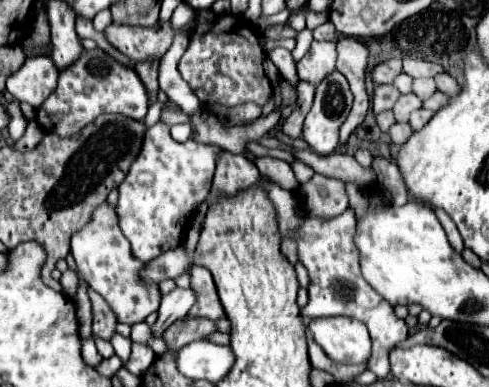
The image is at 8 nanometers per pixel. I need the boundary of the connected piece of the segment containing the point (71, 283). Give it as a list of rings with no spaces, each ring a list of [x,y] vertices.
[[[68,269],[65,273],[62,273],[60,283],[63,287],[63,293],[70,298],[74,298],[79,287],[79,280],[76,273]]]

